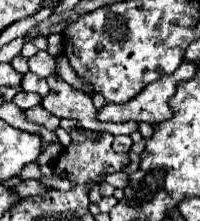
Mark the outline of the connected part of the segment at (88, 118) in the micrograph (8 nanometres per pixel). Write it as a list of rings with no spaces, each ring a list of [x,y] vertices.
[[[50,75],[46,78],[50,92],[42,100],[41,105],[52,112],[58,118],[70,118],[80,122],[86,130],[98,130],[98,132],[110,132],[110,134],[132,134],[136,132],[136,122],[100,122],[96,120],[96,108],[93,105],[91,96],[78,90],[74,90],[68,83],[57,75]]]

